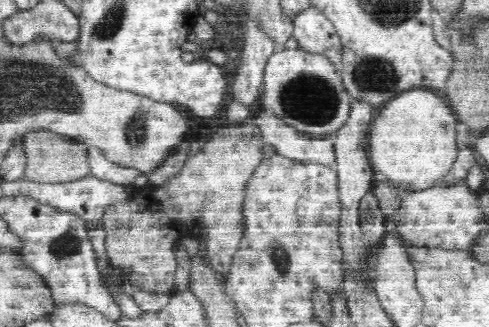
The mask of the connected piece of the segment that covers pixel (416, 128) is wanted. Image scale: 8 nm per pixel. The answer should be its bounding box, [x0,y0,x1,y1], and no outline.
[369,87,459,189]

